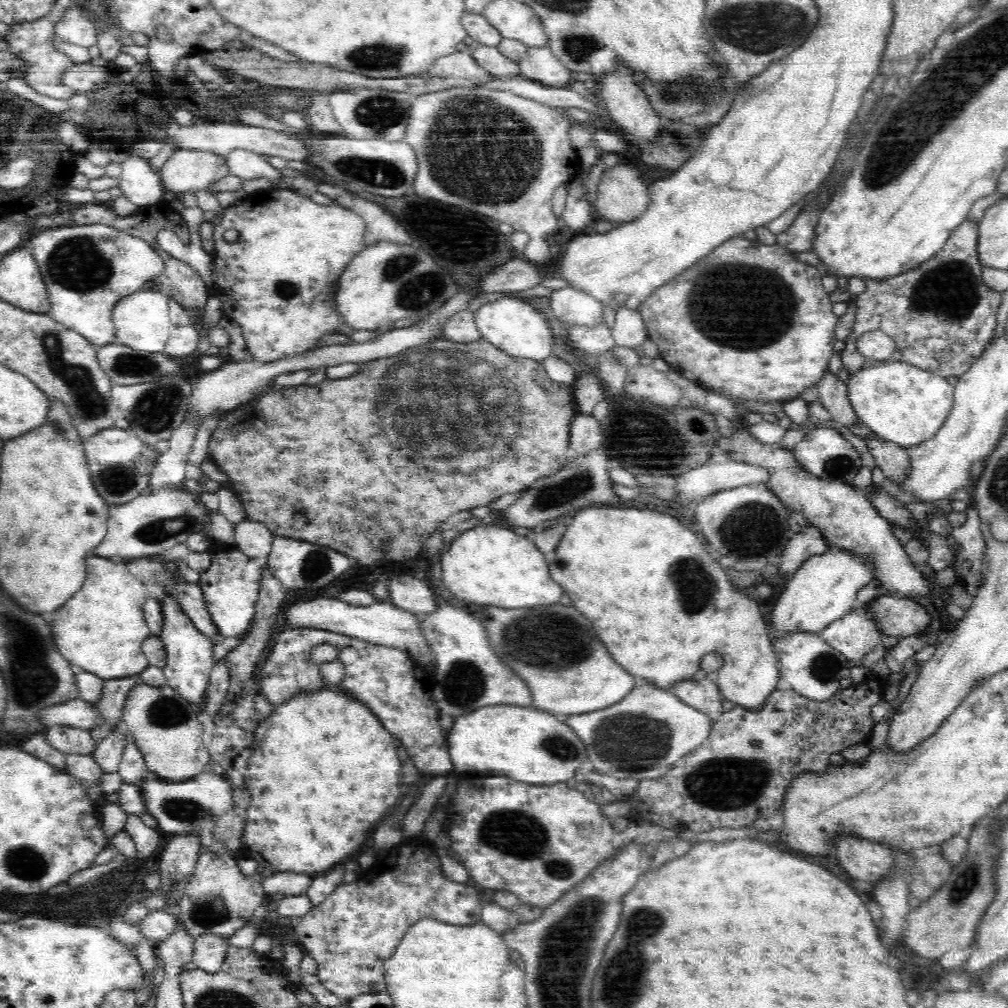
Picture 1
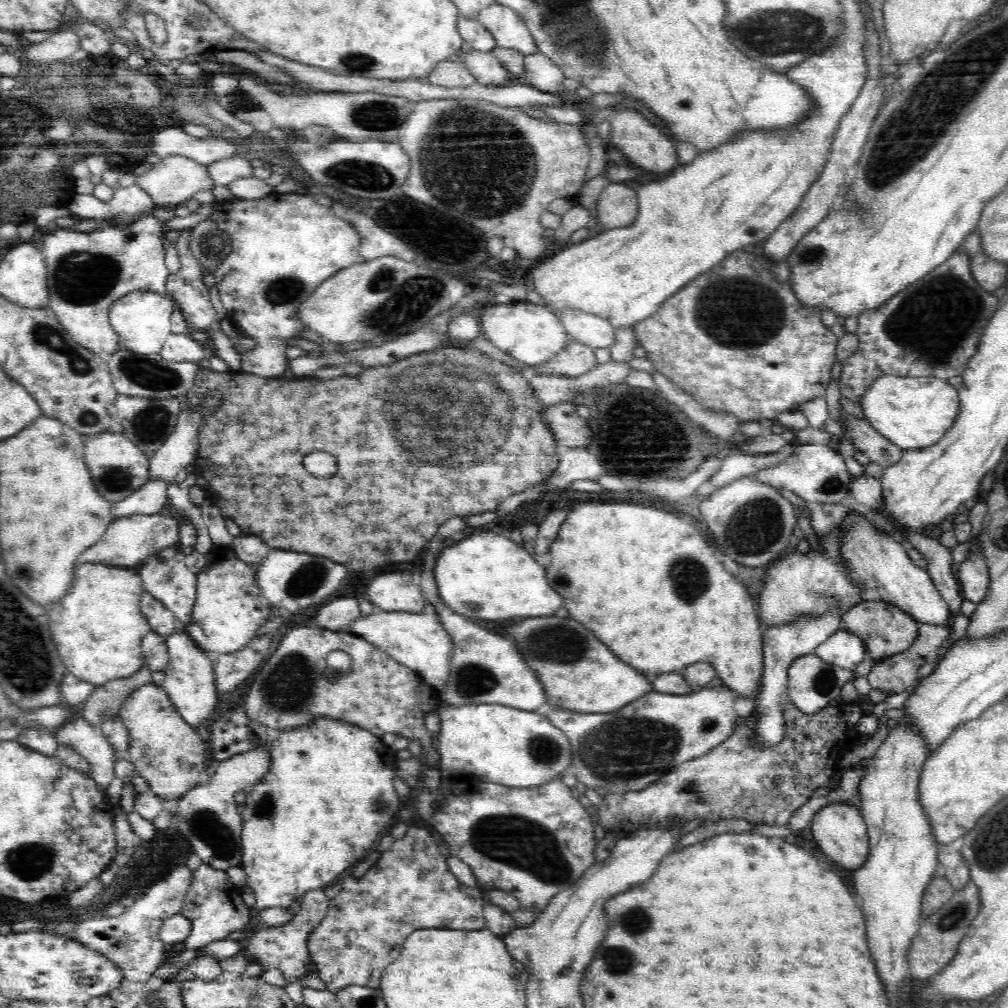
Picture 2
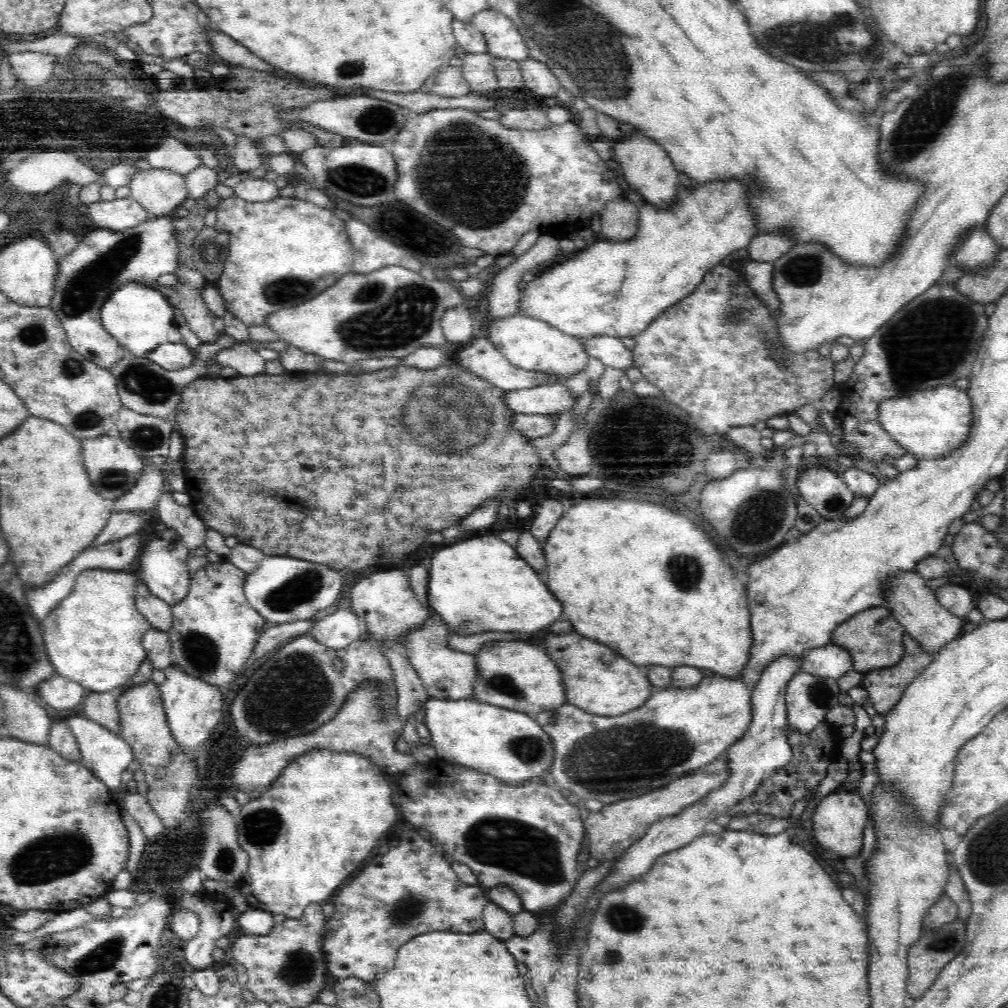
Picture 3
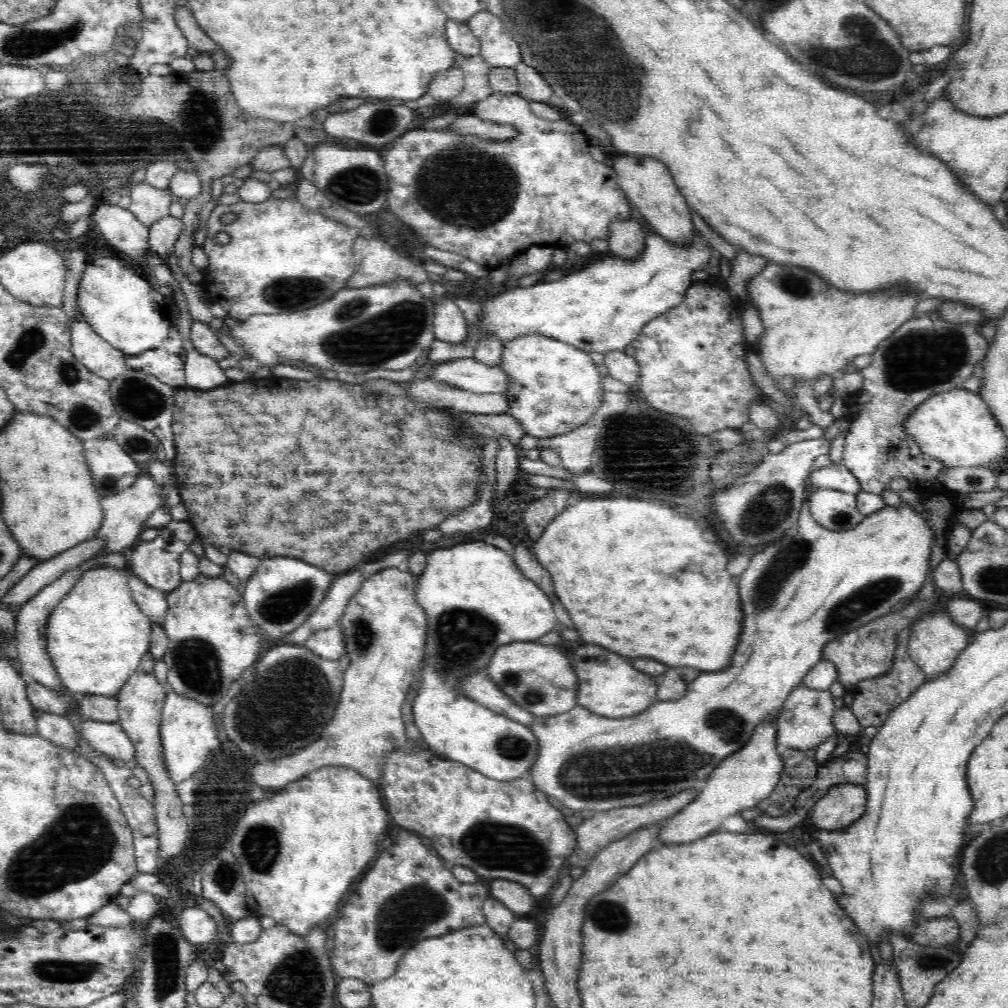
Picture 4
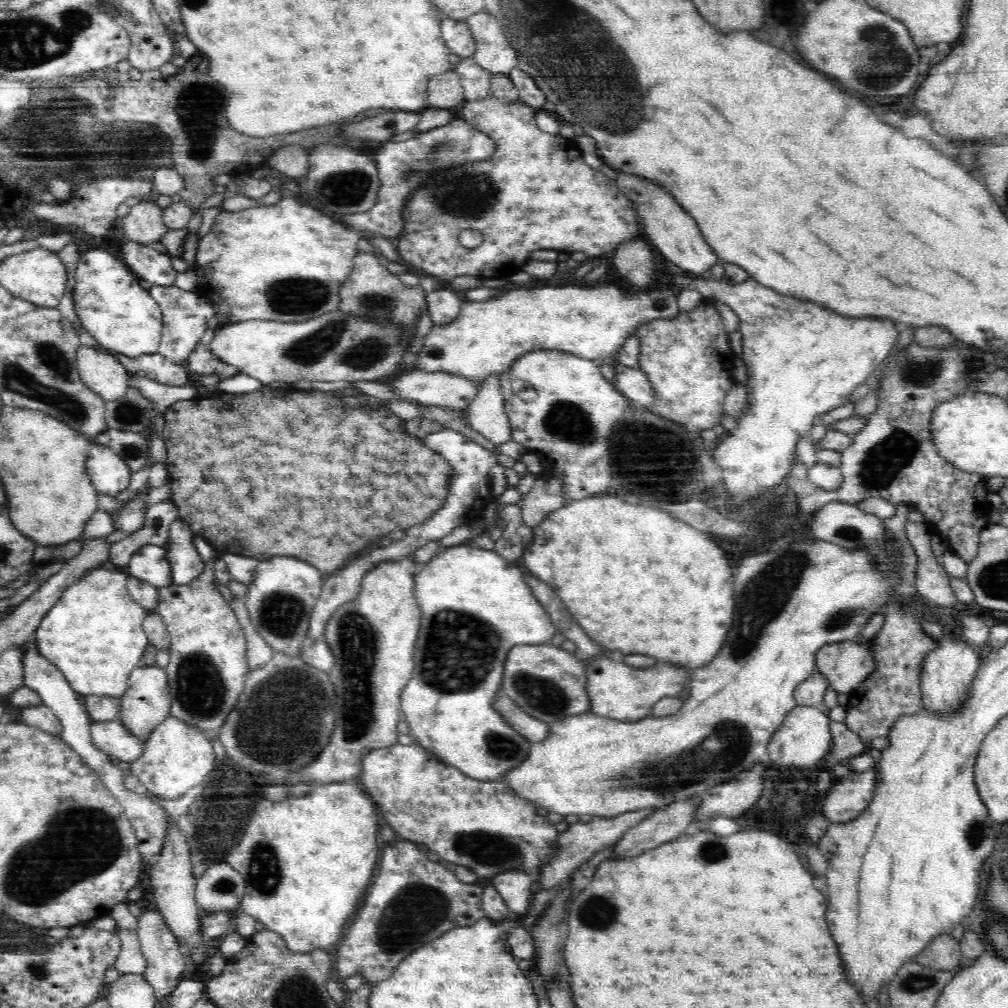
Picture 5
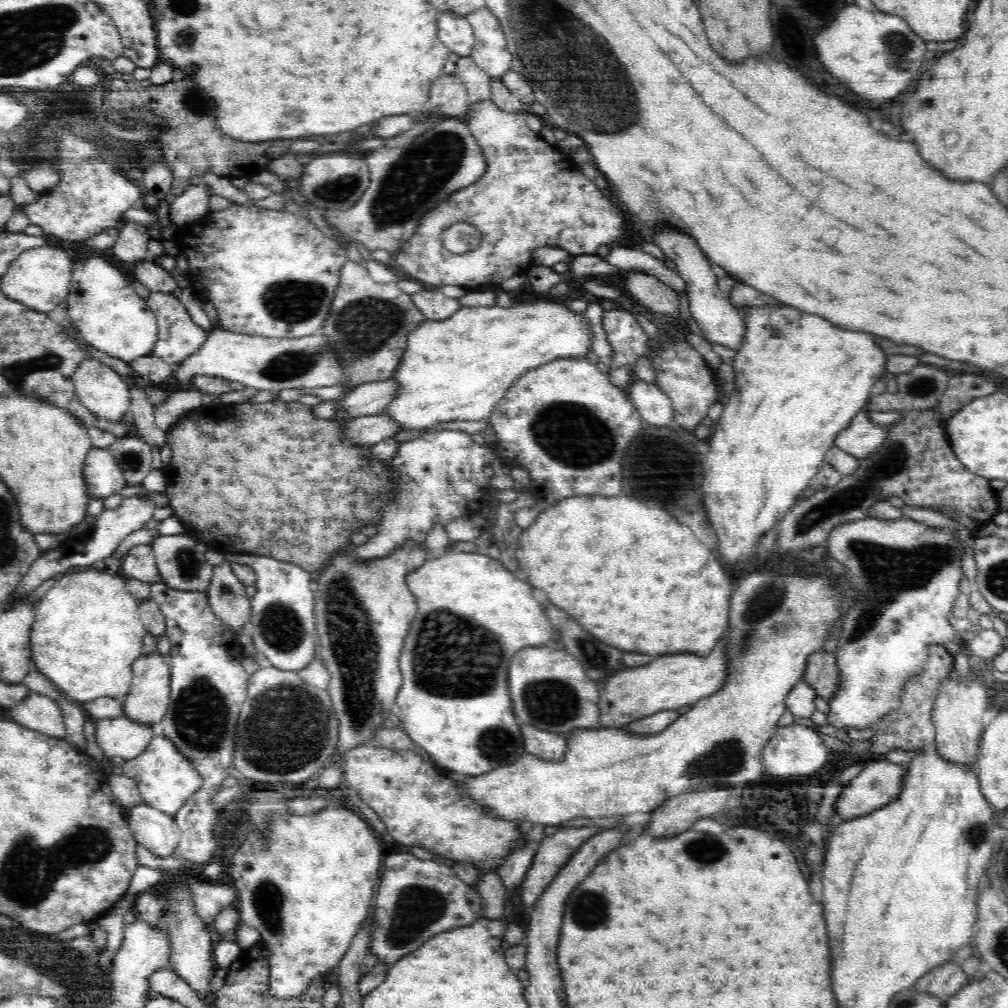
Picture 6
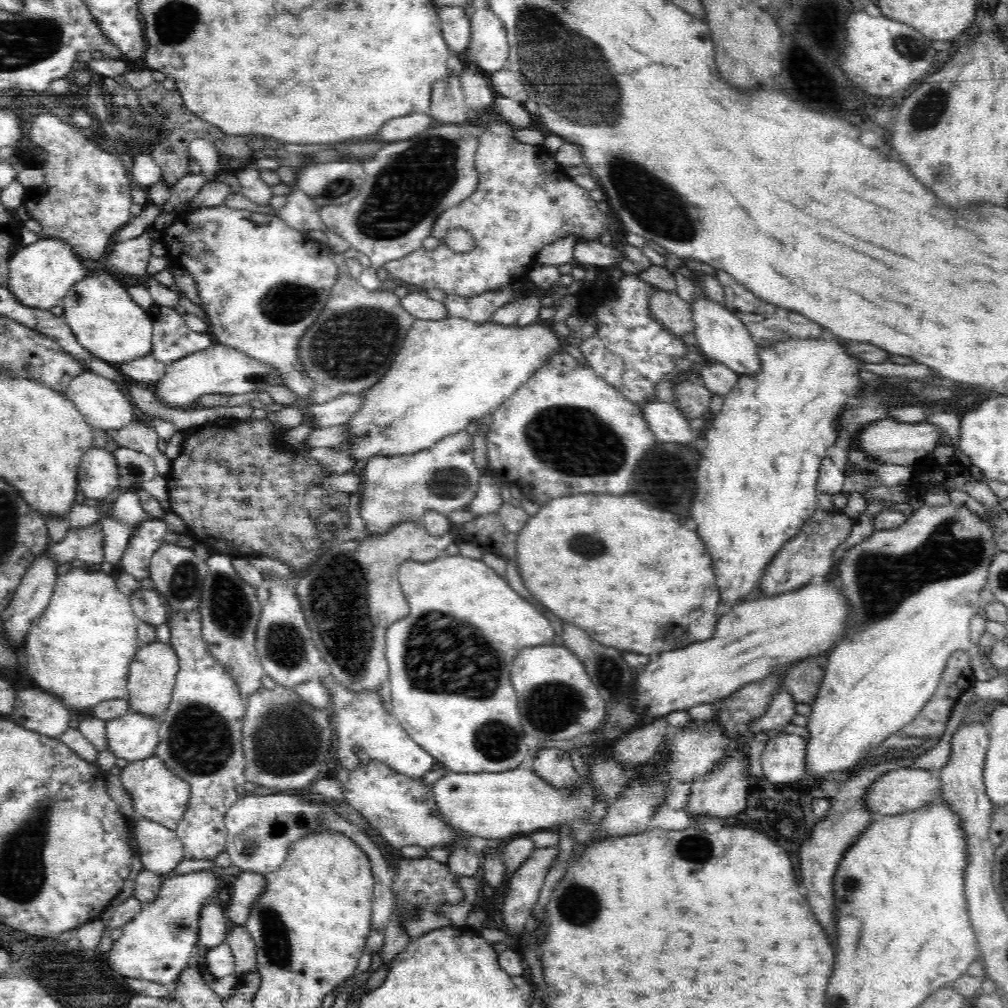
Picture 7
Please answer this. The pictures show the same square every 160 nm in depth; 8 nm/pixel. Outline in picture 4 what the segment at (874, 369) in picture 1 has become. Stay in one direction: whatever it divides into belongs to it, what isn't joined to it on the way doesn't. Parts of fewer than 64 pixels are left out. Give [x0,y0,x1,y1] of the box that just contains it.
[901,388,1003,466]

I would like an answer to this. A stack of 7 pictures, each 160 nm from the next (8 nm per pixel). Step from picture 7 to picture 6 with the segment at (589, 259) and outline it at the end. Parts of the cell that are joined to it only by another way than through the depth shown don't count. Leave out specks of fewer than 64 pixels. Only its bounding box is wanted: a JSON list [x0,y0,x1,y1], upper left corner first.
[606,247,687,292]

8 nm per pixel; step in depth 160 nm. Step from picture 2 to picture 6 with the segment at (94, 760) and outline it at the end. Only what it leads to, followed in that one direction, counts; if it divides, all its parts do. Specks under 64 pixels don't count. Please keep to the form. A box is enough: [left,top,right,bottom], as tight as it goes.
[95,716,157,759]

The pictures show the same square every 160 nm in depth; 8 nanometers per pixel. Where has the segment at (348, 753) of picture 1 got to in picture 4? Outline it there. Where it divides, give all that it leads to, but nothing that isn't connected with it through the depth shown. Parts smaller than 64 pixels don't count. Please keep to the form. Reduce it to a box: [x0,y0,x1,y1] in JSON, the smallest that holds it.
[230,765,388,935]

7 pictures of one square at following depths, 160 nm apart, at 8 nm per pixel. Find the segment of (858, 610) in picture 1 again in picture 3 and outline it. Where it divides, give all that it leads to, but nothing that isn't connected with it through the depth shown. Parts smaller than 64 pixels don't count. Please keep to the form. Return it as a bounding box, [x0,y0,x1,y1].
[801,642,852,679]

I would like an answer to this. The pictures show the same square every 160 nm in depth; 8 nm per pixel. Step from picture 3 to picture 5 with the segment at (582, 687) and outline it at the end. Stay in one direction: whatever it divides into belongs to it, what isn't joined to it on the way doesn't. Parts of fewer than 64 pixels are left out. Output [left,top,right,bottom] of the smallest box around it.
[586,658,691,721]

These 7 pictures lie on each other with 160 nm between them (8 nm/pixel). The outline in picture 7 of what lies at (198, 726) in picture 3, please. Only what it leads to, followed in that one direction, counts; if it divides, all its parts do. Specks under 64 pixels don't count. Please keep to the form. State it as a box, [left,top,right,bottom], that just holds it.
[119,754,190,830]

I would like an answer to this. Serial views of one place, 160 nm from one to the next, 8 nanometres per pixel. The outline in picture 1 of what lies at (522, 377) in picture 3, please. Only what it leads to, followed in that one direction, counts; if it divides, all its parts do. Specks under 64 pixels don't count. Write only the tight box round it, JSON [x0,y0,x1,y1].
[566,322,615,354]

